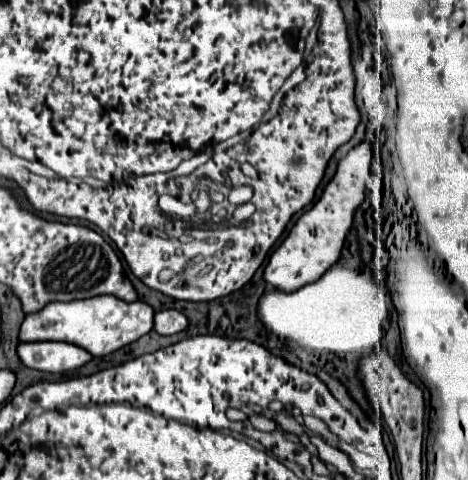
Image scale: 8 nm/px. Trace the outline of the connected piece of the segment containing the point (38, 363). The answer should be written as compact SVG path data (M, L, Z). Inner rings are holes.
M34 341L34 343L20 343L18 345L20 361L32 369L50 371L50 373L64 373L86 365L92 355L66 341Z

